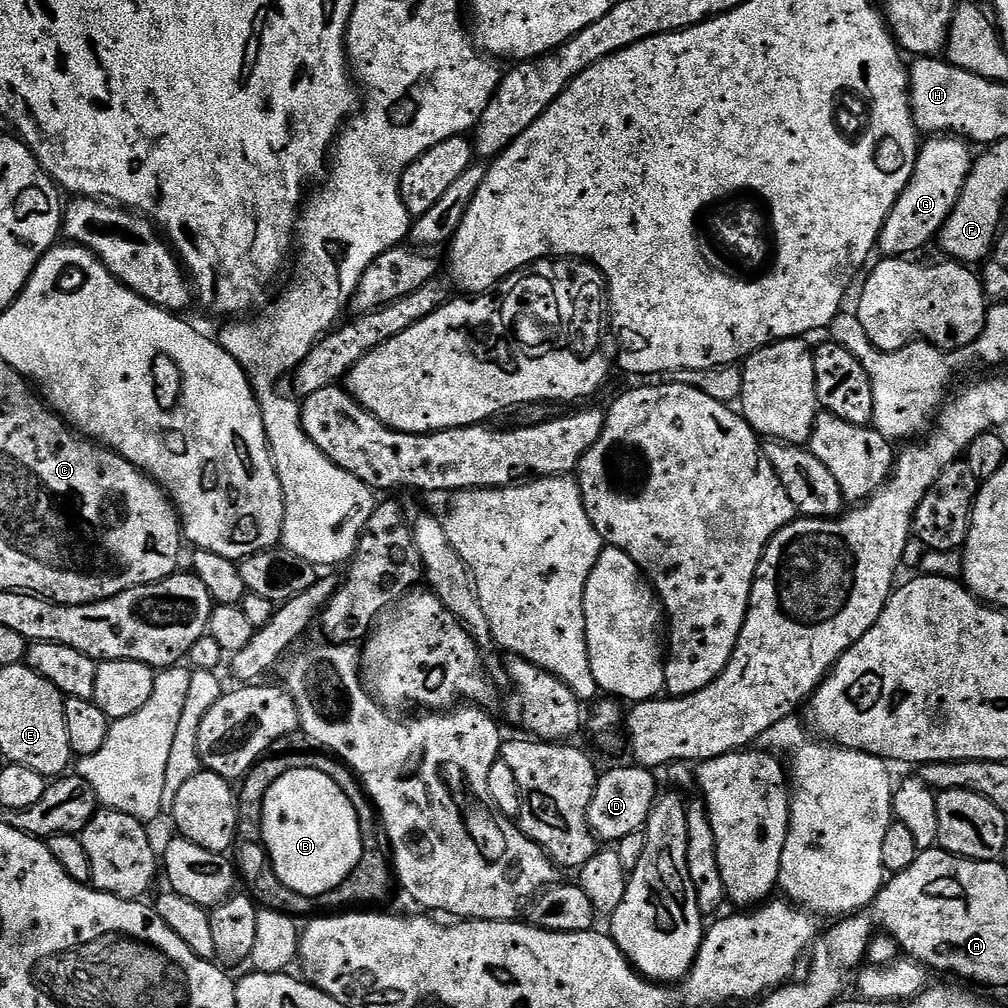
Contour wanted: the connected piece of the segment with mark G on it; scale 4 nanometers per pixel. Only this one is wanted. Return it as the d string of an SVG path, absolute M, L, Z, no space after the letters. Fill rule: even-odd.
M940 134L921 143L920 156L914 166L914 174L902 190L894 210L886 218L880 231L879 251L888 258L908 258L919 248L935 241L946 218L950 216L968 175L972 172L974 152L963 139L952 134Z

